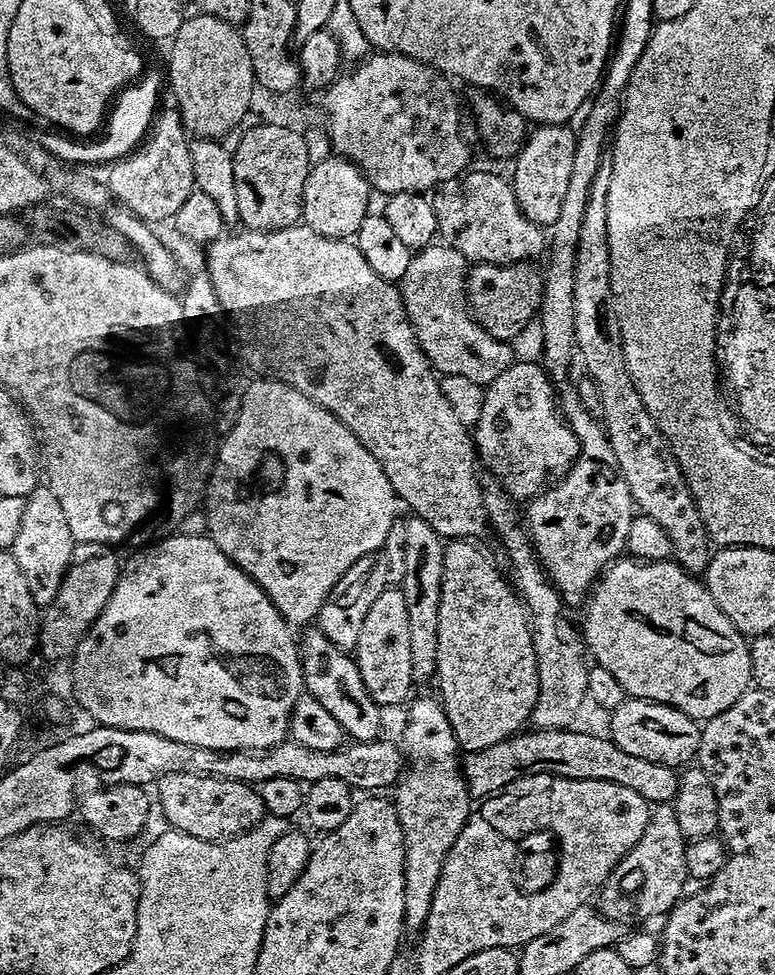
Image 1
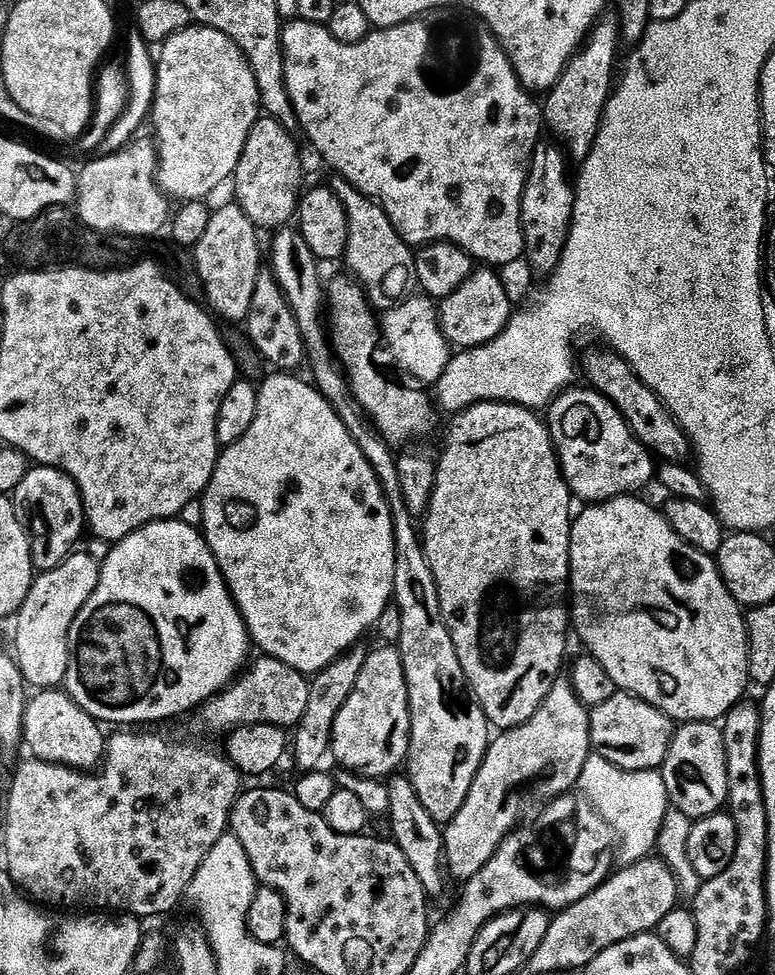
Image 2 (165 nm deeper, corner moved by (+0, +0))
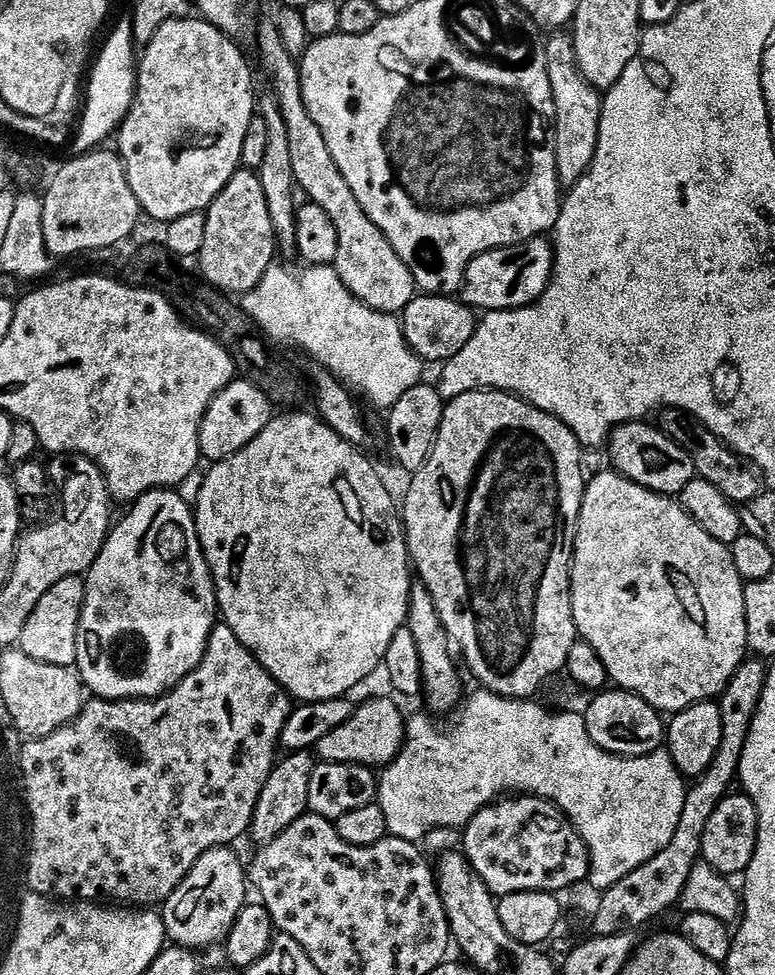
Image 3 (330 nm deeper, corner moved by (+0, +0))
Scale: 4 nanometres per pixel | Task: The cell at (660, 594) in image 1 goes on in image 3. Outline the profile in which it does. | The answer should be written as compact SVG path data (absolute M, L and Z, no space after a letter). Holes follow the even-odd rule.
M615 470L600 472L587 481L584 497L580 506L580 516L574 525L574 543L572 544L572 618L576 623L579 639L585 640L594 650L608 671L609 681L617 689L641 696L647 704L654 706L661 714L675 714L704 700L715 701L720 693L734 678L738 666L744 663L748 652L746 638L746 614L744 613L744 586L738 570L734 566L732 549L718 542L702 530L684 509L671 496L662 496L651 492L634 482L630 482Z

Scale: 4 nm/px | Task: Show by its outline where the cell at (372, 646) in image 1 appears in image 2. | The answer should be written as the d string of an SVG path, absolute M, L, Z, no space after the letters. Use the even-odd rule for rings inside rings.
M379 646L369 651L366 662L362 666L362 674L358 674L358 682L354 682L354 694L346 698L346 706L338 710L338 718L334 718L334 734L332 735L331 759L337 760L348 772L356 776L365 776L368 780L376 780L379 776L388 778L399 773L405 767L410 750L410 710L408 709L408 687L406 674L402 666L399 647Z

